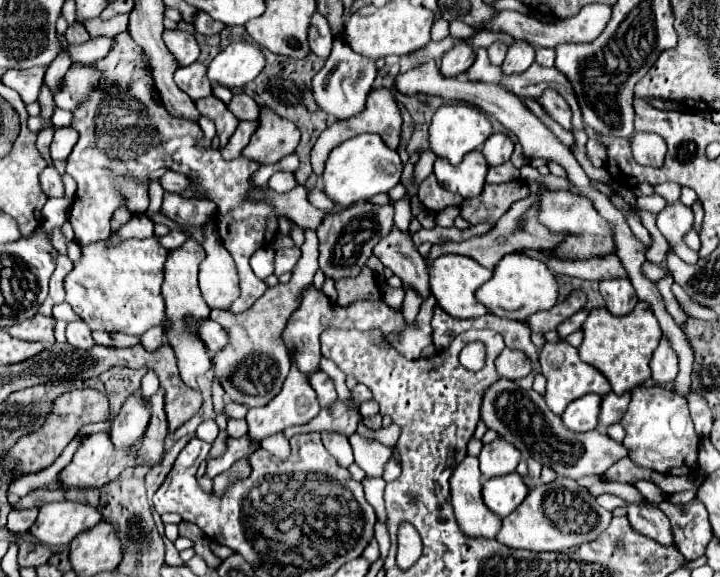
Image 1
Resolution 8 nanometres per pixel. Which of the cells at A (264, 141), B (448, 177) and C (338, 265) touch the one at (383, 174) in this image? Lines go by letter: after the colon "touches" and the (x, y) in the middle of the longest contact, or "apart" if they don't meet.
A: apart
B: apart
C: touches (355, 203)

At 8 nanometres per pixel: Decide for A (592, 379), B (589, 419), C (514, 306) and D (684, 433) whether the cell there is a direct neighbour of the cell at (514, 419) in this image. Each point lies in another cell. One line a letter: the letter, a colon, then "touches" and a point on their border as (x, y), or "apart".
A: touches (550, 408)
B: touches (575, 431)
C: apart
D: touches (625, 448)

